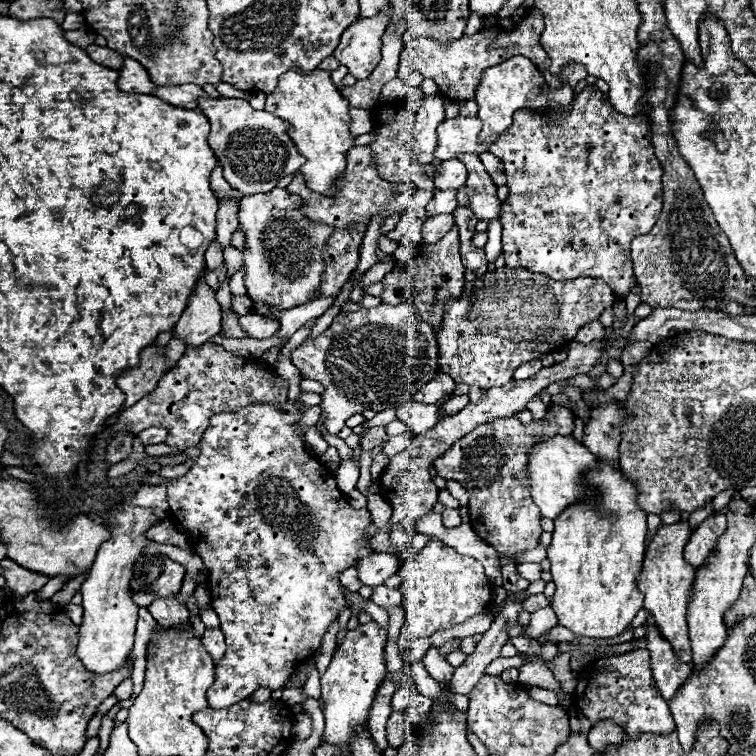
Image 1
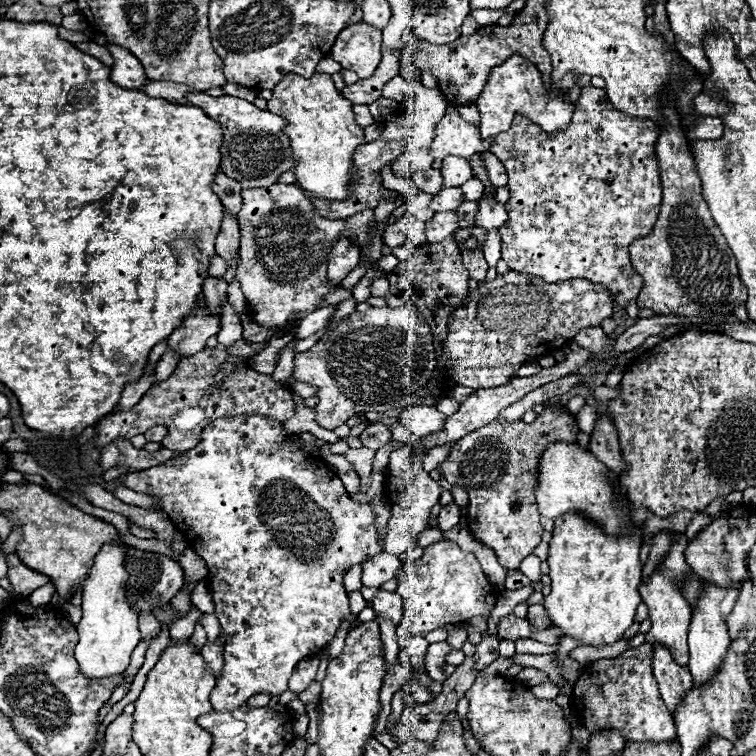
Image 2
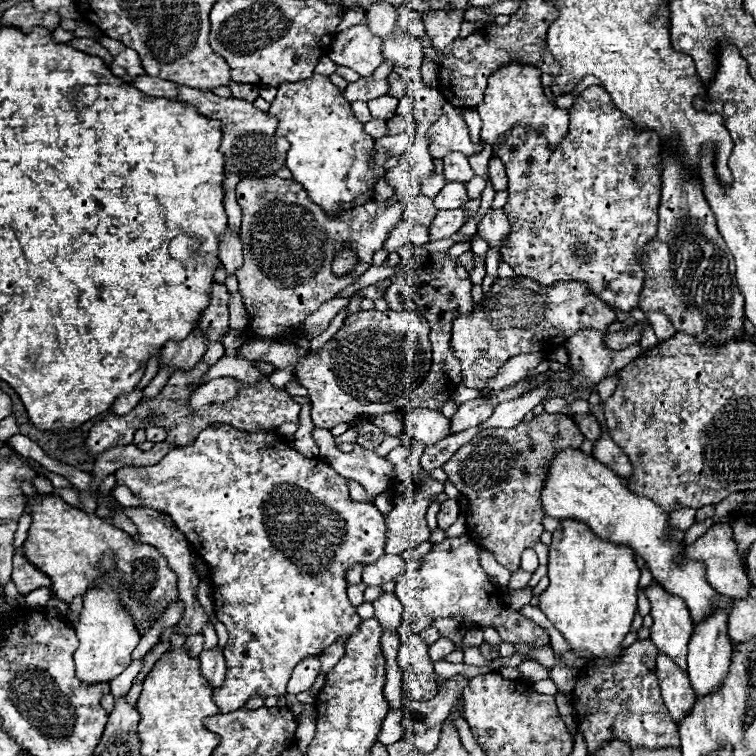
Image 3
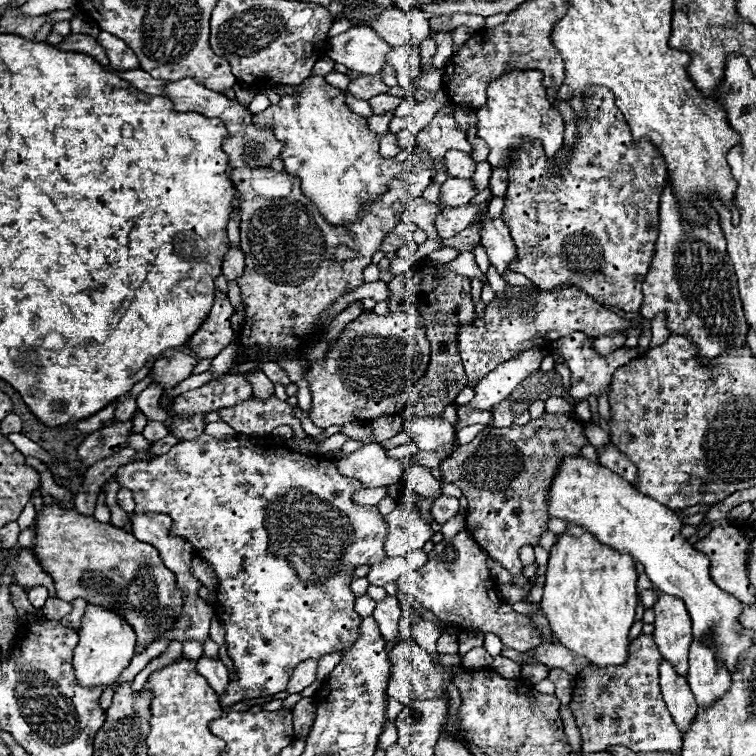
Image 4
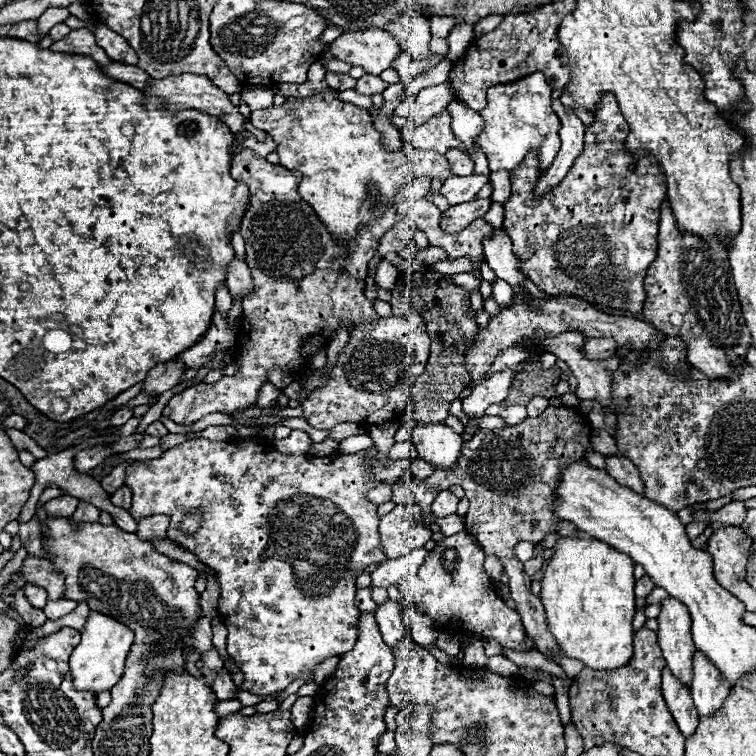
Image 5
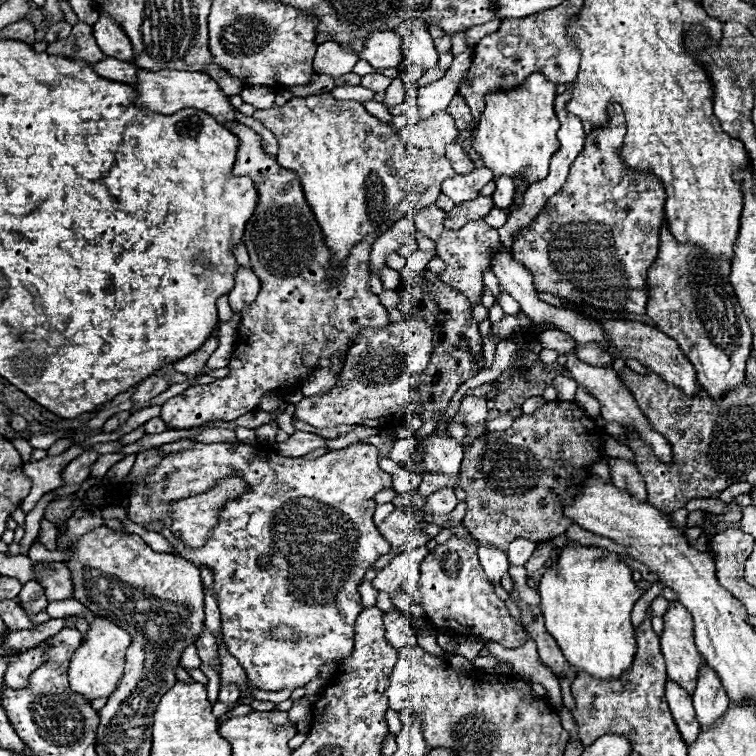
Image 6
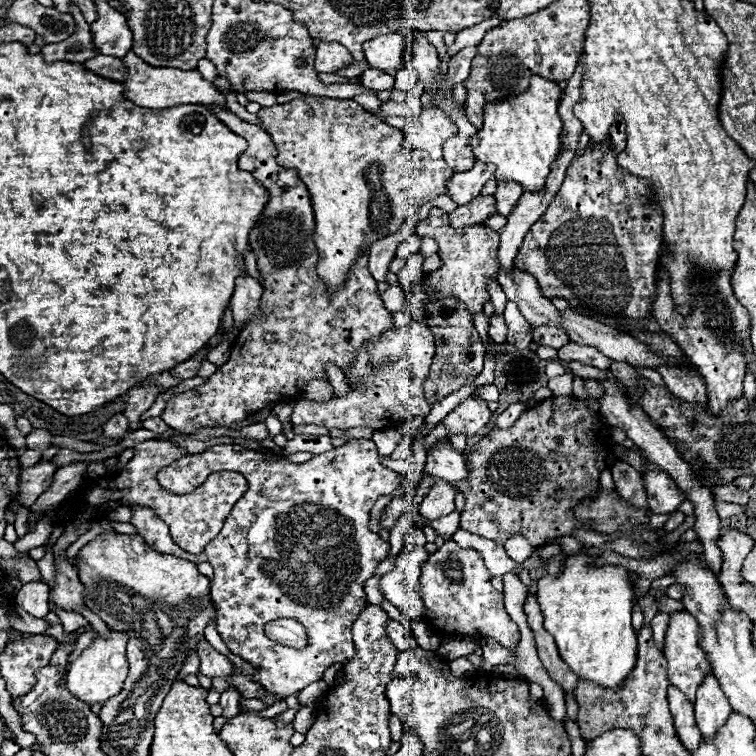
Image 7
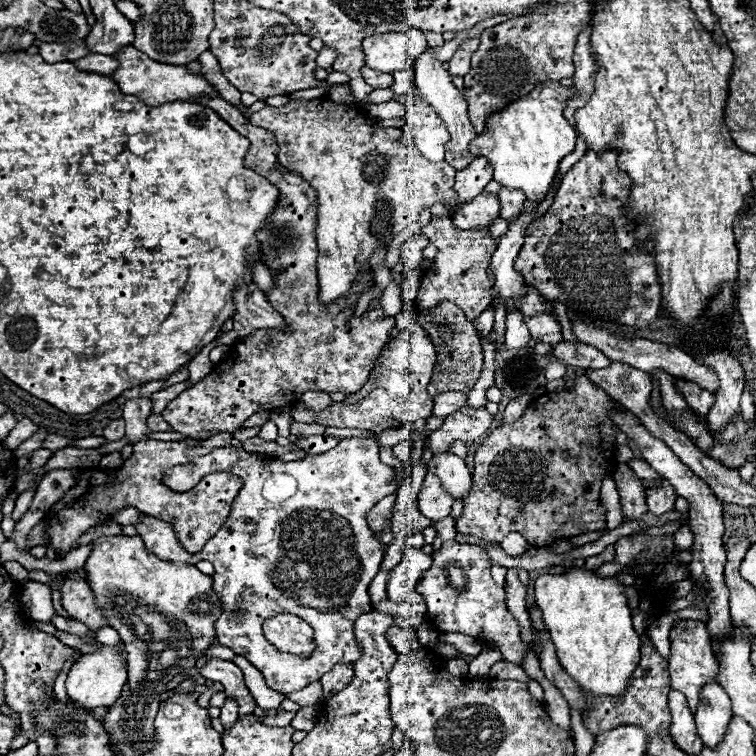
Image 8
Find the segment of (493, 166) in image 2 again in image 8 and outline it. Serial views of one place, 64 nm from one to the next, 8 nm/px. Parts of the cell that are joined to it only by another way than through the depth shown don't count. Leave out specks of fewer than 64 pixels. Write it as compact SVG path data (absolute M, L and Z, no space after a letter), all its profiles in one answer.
M502 188L500 194L498 194L498 198L500 198L500 204L502 204L500 216L502 216L504 220L512 222L512 220L516 220L516 218L522 214L524 200L526 200L526 196L522 196L522 192L510 190L510 188Z

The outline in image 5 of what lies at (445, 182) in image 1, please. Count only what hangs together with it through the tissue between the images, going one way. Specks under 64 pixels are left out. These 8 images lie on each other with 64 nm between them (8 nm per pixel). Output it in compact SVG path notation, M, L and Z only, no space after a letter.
M450 148L450 150L446 152L446 158L448 158L450 166L452 166L452 174L456 174L456 176L470 176L470 174L472 174L474 162L472 162L472 160L468 158L468 154L464 154L462 150Z

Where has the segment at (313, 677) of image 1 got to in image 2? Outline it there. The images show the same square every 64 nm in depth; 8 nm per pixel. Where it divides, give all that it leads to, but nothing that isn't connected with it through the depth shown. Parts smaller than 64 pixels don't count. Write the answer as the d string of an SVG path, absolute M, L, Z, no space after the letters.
M314 680L310 686L298 694L298 699L303 703L317 702L321 693L321 685Z

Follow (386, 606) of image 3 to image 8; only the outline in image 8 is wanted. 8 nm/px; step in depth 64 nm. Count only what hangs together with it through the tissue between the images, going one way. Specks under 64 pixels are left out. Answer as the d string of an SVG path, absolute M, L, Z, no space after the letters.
M392 626L388 632L386 632L386 638L388 642L392 644L392 648L398 652L398 654L406 654L406 652L416 652L420 650L420 642L416 638L416 630L412 628L402 628L402 626Z

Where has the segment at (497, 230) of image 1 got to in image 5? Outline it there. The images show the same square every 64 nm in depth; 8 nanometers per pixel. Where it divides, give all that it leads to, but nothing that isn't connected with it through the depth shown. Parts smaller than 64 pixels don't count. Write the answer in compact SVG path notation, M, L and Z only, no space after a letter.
M496 280L492 288L494 288L494 300L500 306L504 306L504 308L512 308L514 306L512 304L512 288L504 280Z

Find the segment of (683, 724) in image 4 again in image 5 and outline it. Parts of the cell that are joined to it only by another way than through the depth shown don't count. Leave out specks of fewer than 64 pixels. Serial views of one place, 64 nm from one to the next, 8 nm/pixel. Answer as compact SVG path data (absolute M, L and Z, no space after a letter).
M664 668L664 674L662 674L662 694L664 694L664 700L680 728L680 732L690 738L696 728L698 728L698 712L692 704L692 696L690 696L690 690L678 682L668 668Z

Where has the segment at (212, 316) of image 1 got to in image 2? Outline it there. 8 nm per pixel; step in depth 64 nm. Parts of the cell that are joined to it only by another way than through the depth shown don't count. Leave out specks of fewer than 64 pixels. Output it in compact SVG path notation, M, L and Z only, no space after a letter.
M204 308L194 310L190 316L186 316L182 328L174 330L168 338L168 350L176 352L180 358L194 356L196 352L202 352L206 348L206 340L210 336L216 336L220 330L220 320L210 318Z

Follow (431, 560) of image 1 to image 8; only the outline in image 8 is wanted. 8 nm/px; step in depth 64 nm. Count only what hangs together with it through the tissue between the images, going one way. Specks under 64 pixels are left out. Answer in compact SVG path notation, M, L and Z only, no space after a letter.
M444 540L442 548L432 554L434 562L430 570L424 572L424 578L418 584L418 592L424 596L428 604L428 618L440 632L460 632L466 636L474 636L480 642L494 644L500 654L502 662L522 664L522 660L528 654L528 644L522 642L520 636L520 624L506 608L506 590L498 588L498 584L490 576L490 560L484 546L472 546L472 544L458 544L456 540Z

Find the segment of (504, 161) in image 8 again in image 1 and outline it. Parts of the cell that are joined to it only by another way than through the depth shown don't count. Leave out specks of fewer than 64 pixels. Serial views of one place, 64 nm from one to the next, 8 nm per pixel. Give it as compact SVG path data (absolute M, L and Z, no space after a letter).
M512 56L506 62L488 68L482 74L482 82L476 88L478 118L482 120L482 136L486 138L510 128L512 114L516 110L528 108L534 112L544 112L548 108L568 108L572 100L574 100L574 90L570 86L562 86L562 90L550 90L540 70L528 58Z

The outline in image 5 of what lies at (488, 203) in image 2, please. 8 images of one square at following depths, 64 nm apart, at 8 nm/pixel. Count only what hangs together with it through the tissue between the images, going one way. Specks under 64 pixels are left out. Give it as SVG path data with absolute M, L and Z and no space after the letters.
M498 228L492 238L484 240L484 252L488 266L496 272L496 276L508 282L516 296L526 296L528 290L522 286L526 274L520 272L520 260L512 252L512 240L502 228Z

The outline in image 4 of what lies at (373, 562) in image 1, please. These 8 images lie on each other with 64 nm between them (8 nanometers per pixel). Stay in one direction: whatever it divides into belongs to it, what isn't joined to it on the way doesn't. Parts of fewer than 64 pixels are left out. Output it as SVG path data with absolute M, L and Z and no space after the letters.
M386 558L380 564L370 566L368 580L372 586L384 586L388 582L396 582L400 576L410 572L410 564L406 558Z

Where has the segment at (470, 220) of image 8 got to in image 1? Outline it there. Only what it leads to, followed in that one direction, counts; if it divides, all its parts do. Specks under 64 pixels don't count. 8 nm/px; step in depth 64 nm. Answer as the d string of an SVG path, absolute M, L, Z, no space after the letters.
M434 216L428 218L422 226L422 242L424 244L436 244L450 228L454 226L454 216Z

